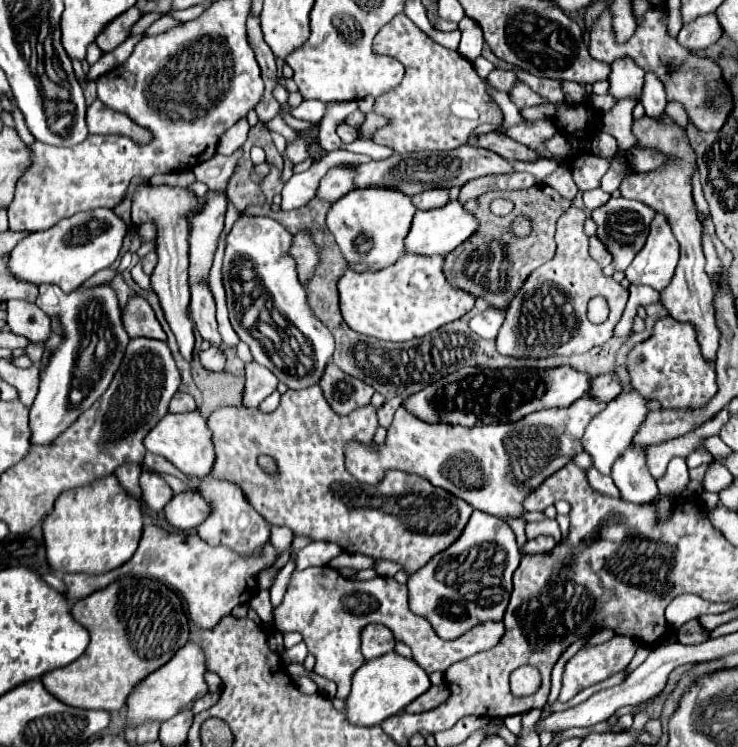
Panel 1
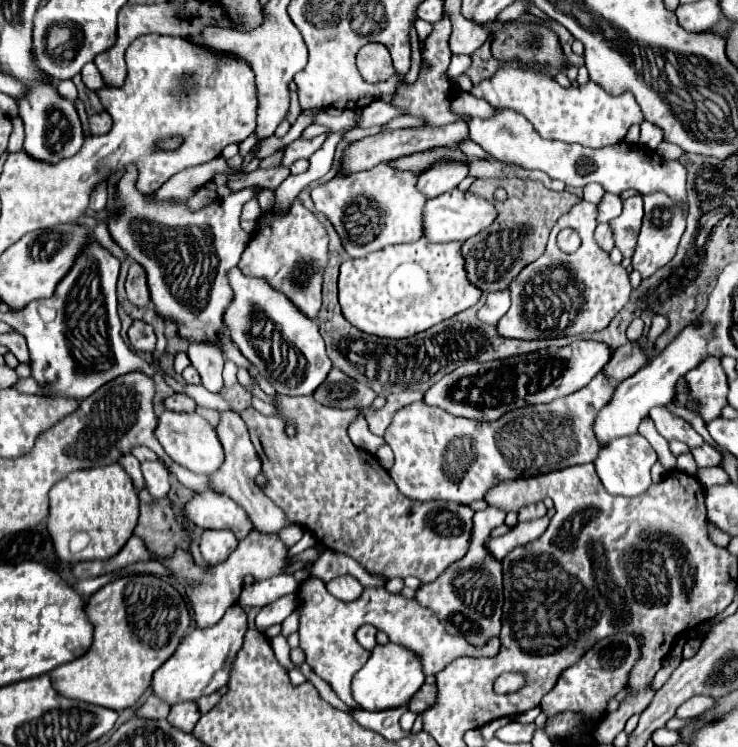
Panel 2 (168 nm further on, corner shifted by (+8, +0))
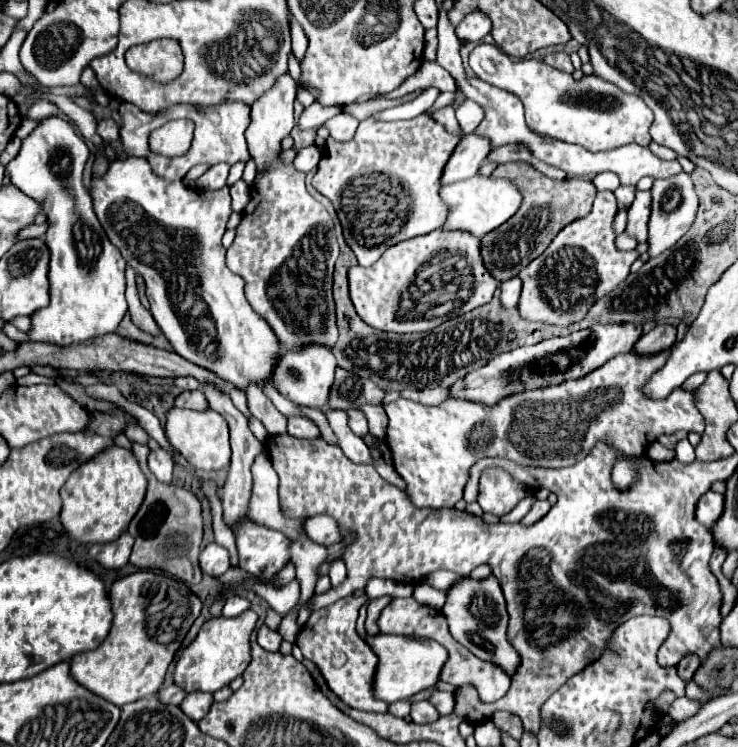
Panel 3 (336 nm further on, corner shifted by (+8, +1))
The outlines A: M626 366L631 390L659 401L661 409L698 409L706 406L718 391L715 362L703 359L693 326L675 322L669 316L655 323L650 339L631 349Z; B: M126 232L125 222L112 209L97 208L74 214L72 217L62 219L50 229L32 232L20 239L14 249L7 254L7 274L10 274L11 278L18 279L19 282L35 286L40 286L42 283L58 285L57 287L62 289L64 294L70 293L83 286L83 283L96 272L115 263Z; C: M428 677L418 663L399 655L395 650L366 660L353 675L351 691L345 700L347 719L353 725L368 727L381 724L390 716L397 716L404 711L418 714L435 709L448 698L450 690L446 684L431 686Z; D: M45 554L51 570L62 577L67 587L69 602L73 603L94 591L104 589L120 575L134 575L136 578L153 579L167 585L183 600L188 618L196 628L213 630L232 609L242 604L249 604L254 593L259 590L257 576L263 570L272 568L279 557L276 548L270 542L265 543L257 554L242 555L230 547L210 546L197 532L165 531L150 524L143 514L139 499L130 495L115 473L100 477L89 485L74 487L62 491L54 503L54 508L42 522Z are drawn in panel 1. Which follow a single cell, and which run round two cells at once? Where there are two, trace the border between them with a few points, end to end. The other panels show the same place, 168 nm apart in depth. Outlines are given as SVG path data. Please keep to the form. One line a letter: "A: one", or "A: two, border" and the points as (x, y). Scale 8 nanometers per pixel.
A: one
B: one
C: two, border (431, 686), (417, 697), (404, 710)
D: two, border (146, 520), (132, 556), (120, 566), (101, 573), (68, 572), (61, 576)

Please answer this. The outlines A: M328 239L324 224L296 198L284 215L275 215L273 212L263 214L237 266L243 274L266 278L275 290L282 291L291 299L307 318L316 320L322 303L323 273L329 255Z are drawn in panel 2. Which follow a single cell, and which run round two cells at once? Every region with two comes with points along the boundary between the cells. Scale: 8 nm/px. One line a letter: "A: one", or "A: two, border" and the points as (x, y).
A: one

